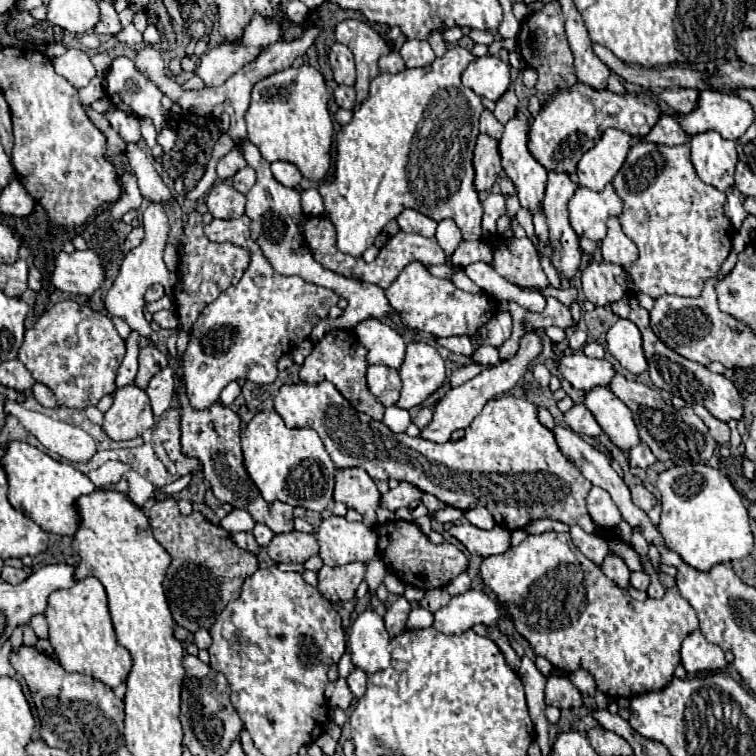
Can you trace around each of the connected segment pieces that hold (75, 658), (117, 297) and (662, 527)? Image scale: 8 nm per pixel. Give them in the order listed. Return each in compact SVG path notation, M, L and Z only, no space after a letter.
M97 578L77 580L73 588L55 590L49 596L45 618L49 624L49 642L57 654L59 664L67 672L81 672L101 680L109 688L117 688L127 680L131 670L131 656L115 640L111 616L107 610L105 588Z
M151 202L143 212L141 224L145 228L145 238L137 248L133 248L125 256L121 270L119 270L119 276L105 296L105 308L112 316L123 318L141 336L149 338L153 334L153 330L151 330L150 323L143 318L143 294L151 284L163 284L165 294L173 296L173 288L177 284L177 278L173 272L167 270L165 262L163 262L163 248L167 242L167 232L169 232L169 220L165 214L165 206L161 202Z
M707 464L675 466L657 476L661 494L659 532L665 548L679 554L685 564L699 572L711 570L715 564L747 558L753 550L753 532L747 508L731 482Z

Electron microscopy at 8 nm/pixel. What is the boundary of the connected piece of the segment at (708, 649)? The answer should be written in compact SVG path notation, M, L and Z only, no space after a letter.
M699 630L689 634L681 646L681 664L689 674L727 668L727 660L717 644L709 644Z

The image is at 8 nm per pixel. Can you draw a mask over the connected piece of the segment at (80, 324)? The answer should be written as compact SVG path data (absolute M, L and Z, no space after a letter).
M63 300L63 302L57 302L53 308L45 310L41 318L33 324L33 328L25 332L25 340L19 348L17 360L23 362L23 366L33 374L37 382L53 390L59 406L85 410L87 406L97 406L97 402L105 394L115 392L115 374L123 356L125 356L125 342L117 334L109 316L95 312L89 306L81 306L73 300Z

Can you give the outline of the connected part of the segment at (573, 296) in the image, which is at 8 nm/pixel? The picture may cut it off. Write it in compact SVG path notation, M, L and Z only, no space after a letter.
M551 285L539 291L540 294L547 297L555 297L560 302L562 302L566 307L570 307L571 304L577 299L578 291L574 287L569 287L567 289L556 289L553 288Z

